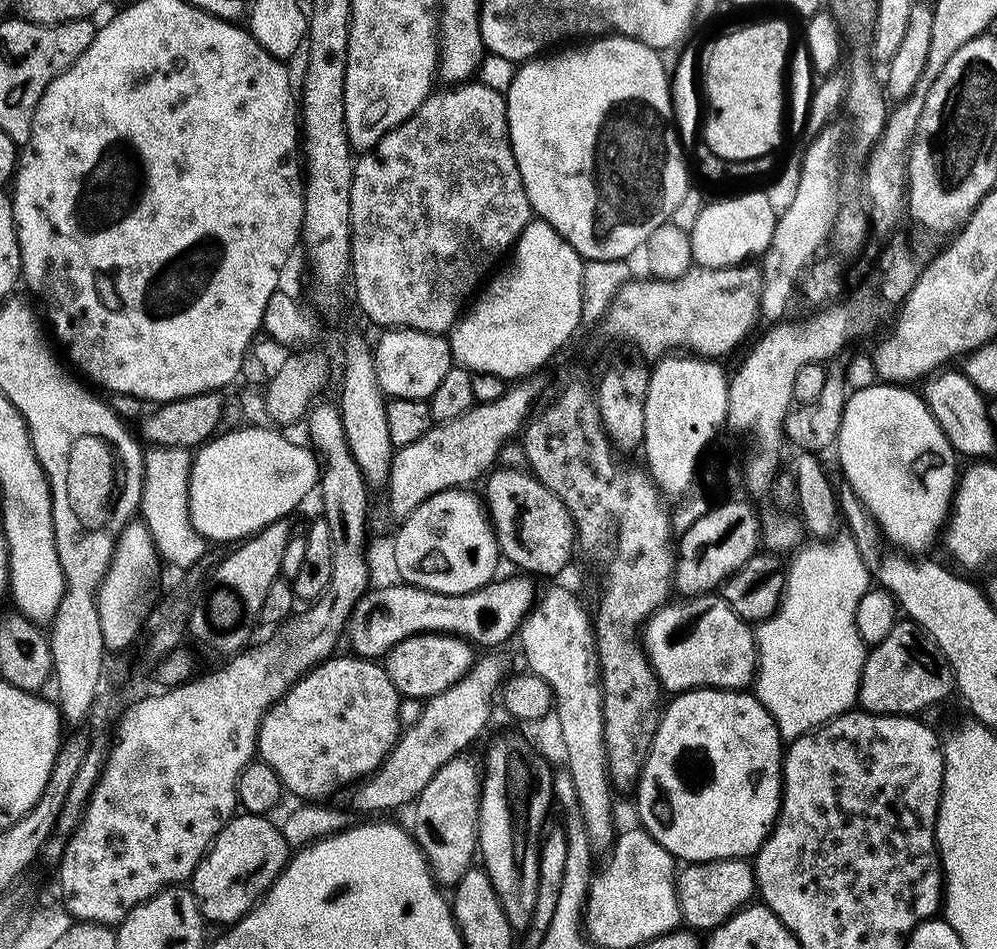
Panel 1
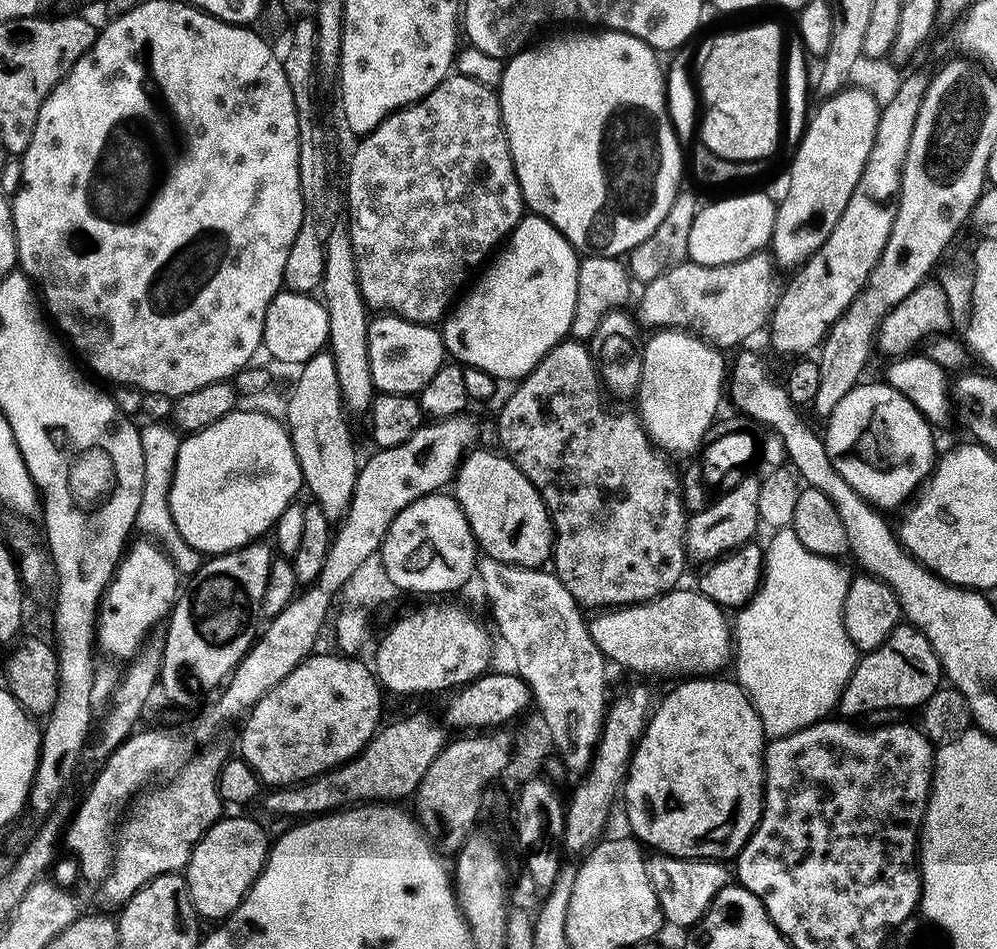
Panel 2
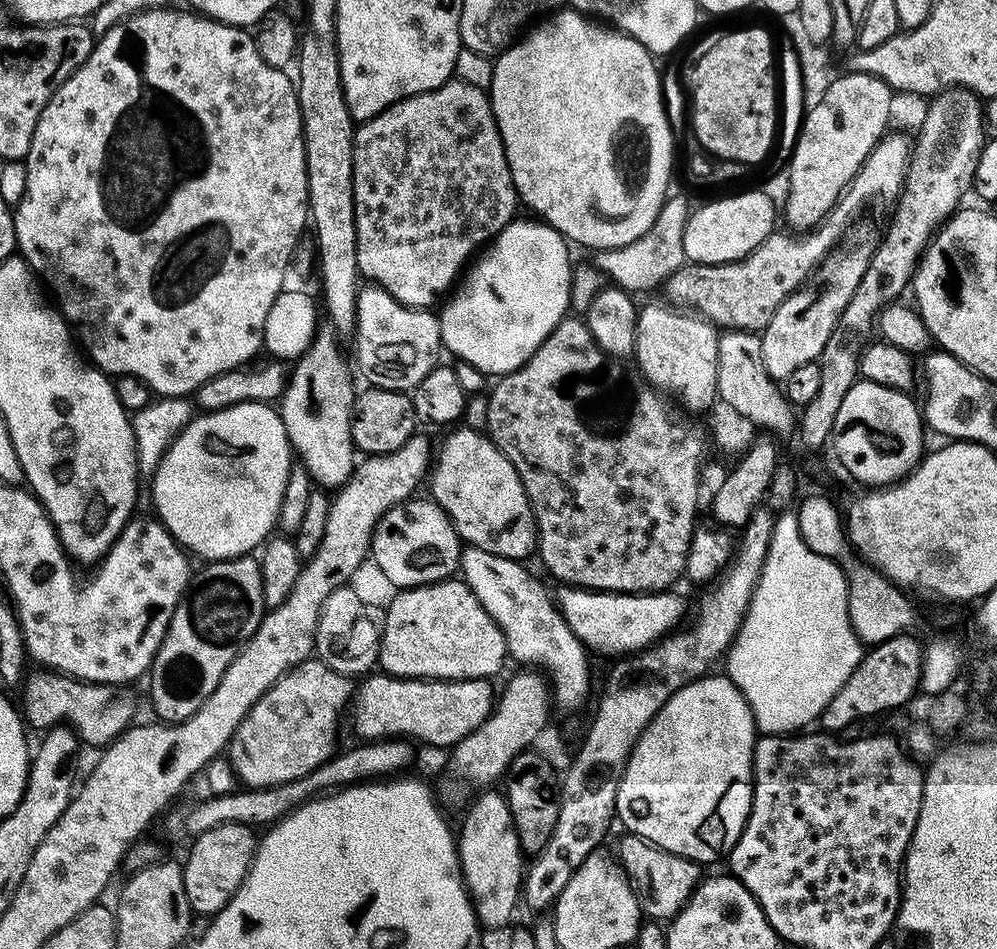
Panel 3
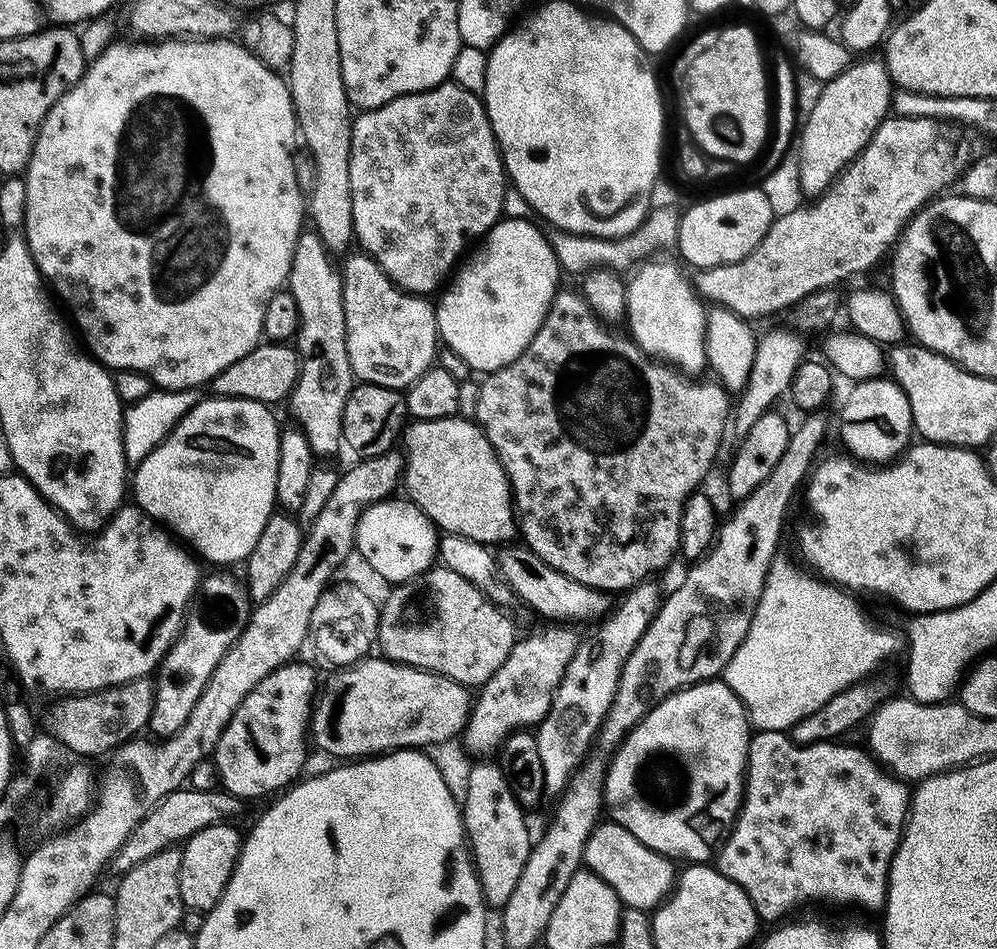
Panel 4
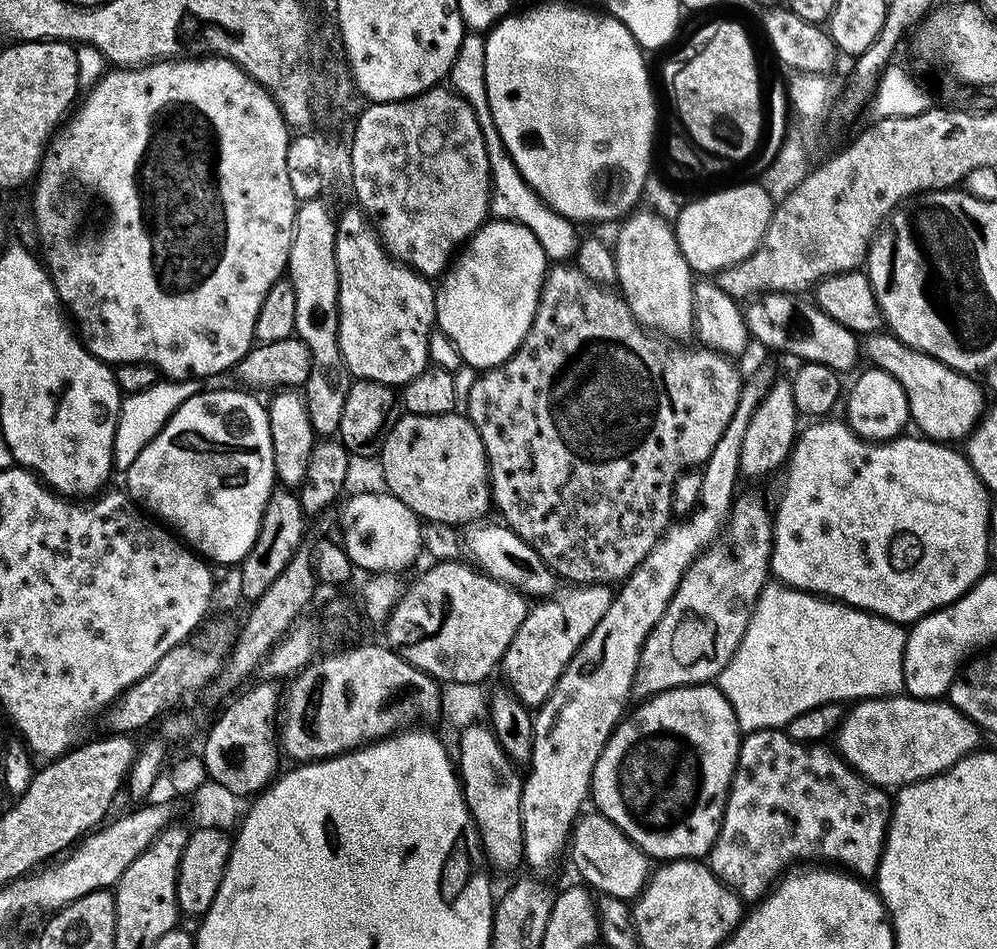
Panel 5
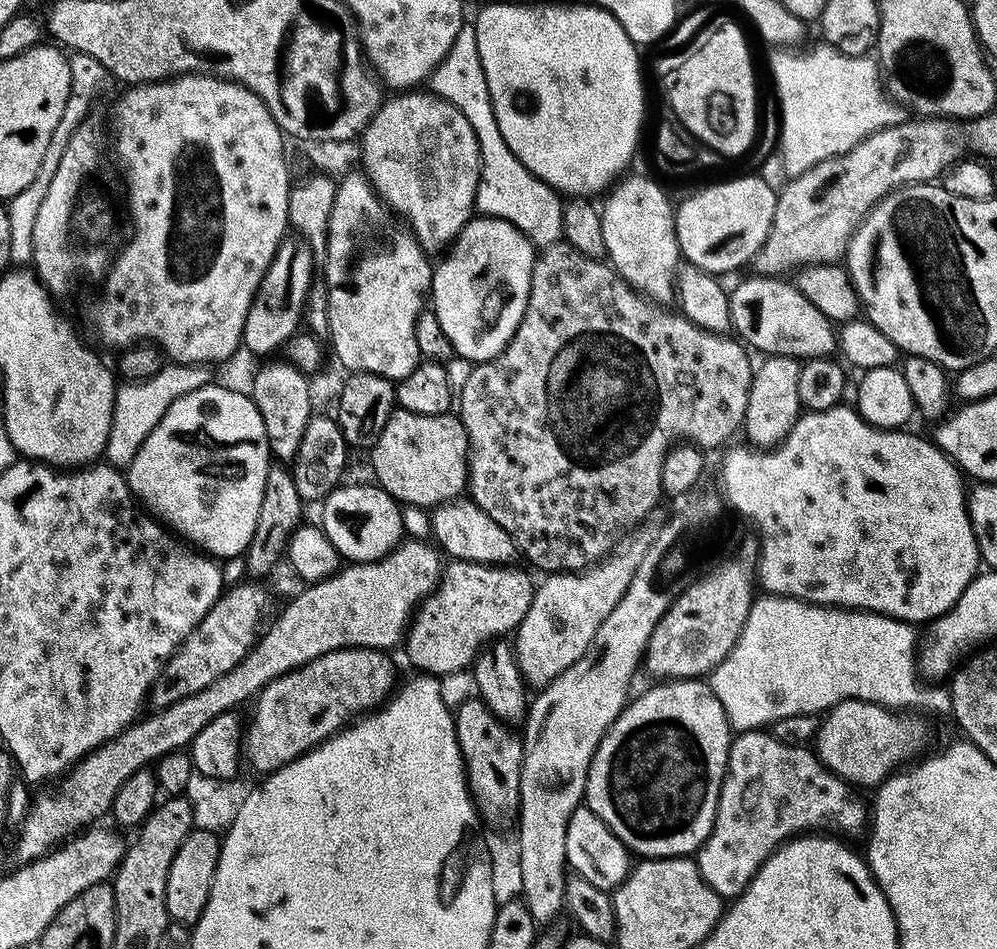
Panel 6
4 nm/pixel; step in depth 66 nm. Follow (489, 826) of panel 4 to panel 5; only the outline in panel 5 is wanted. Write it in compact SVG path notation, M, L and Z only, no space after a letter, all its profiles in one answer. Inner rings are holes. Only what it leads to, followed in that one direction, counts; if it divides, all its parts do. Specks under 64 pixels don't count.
M473 722L465 726L465 728L460 729L460 757L458 759L458 775L460 777L460 787L464 789L464 801L466 806L470 810L472 815L472 821L476 824L476 830L480 834L480 845L484 847L484 854L487 863L491 865L493 869L501 868L502 871L508 872L511 868L521 867L524 858L524 839L522 838L522 790L524 789L522 783L522 776L518 773L517 765L512 762L510 757L503 752L502 746L499 744L498 738L495 736L491 727L484 722Z

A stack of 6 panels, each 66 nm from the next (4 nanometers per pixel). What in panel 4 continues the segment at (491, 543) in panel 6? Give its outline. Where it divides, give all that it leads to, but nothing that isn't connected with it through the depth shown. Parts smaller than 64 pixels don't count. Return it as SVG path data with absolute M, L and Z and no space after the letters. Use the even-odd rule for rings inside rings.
M512 542L501 547L495 553L496 561L500 565L500 575L505 583L512 589L515 597L525 600L534 611L540 616L545 616L548 622L576 622L583 616L589 616L594 622L609 611L609 593L600 591L599 588L591 588L574 578L566 578L554 566L542 562L538 554L534 554L527 546ZM520 547L520 548L519 548Z

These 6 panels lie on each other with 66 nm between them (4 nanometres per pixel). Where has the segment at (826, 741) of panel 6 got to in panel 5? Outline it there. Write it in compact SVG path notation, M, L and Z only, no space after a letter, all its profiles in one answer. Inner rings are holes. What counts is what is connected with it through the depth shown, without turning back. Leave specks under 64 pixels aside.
M893 694L868 697L851 708L834 734L835 749L867 782L885 790L945 772L981 745L981 729L947 700Z

